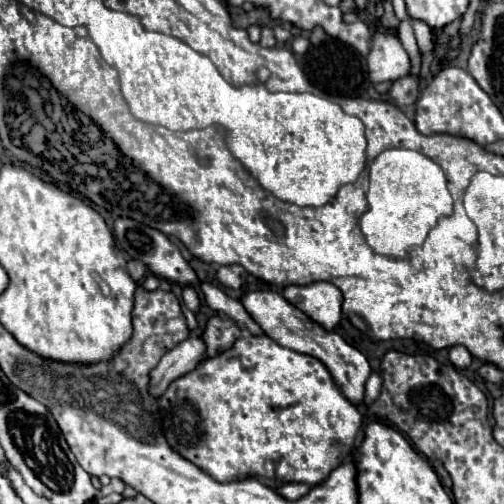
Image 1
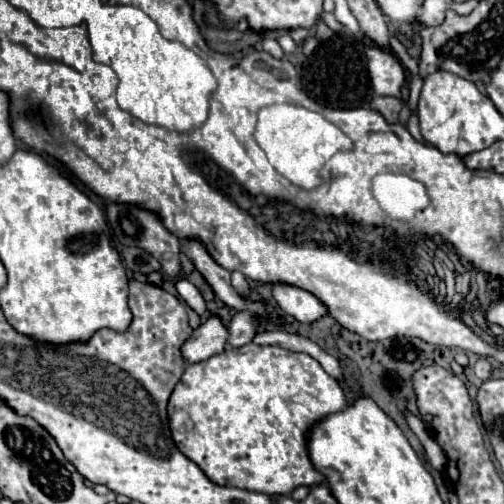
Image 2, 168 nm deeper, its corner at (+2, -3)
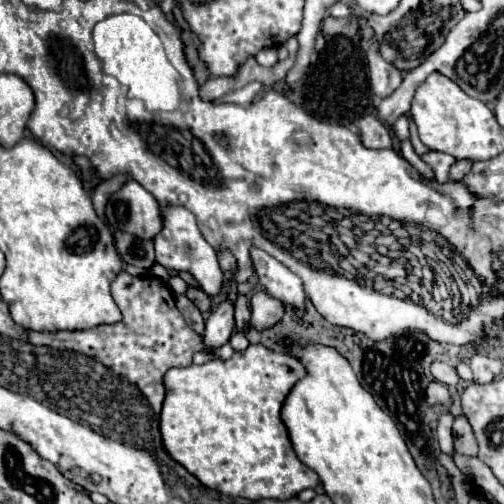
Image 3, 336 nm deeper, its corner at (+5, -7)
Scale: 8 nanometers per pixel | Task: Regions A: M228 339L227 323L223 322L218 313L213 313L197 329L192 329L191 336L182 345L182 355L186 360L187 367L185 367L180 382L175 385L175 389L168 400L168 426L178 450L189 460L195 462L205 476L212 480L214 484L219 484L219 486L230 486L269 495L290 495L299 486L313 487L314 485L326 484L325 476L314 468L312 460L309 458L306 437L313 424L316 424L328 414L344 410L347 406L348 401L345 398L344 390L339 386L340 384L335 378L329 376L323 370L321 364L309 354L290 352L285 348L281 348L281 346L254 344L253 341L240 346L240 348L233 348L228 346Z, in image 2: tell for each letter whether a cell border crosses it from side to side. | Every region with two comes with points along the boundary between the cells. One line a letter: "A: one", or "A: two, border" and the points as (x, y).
A: two, border (227, 345), (223, 351), (215, 353), (206, 359), (187, 363)

